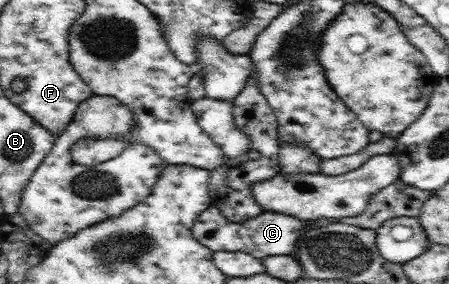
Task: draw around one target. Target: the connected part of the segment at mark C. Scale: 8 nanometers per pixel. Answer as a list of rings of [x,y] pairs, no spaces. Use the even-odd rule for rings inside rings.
[[[211,205],[209,209],[197,216],[192,232],[199,243],[214,253],[217,251],[242,252],[263,260],[269,255],[291,255],[297,247],[297,239],[306,224],[298,217],[275,213],[275,211],[261,212],[258,216],[247,221],[229,221],[218,207]]]

